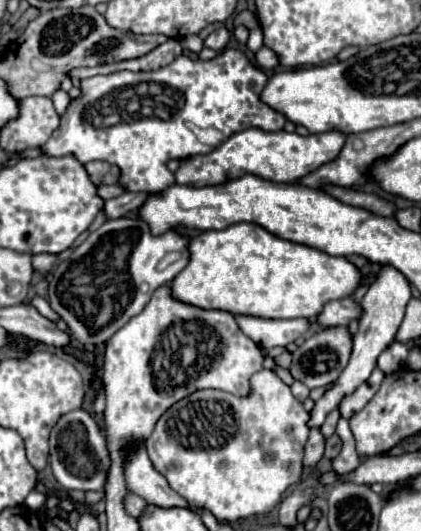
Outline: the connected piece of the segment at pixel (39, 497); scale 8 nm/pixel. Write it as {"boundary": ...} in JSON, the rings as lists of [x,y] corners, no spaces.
{"boundary":[[[33,489],[24,501],[24,505],[31,511],[39,511],[47,501],[47,496],[36,489]]]}

